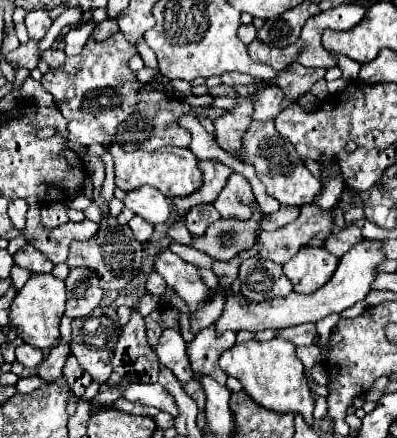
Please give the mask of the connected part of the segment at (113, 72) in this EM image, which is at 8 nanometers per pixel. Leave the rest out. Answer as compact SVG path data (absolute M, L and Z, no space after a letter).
M116 33L108 37L106 41L94 41L94 37L88 39L80 55L68 55L66 63L58 69L50 69L42 77L44 89L54 97L56 107L62 111L64 119L68 121L68 141L78 143L78 145L112 145L114 139L118 137L118 145L126 151L156 151L166 145L176 145L176 147L190 147L190 131L178 125L180 115L194 115L194 117L208 117L210 121L216 121L220 115L226 115L226 109L218 107L192 107L180 99L170 99L162 91L156 91L150 83L138 81L136 73L128 67L128 61L134 57L136 47L122 37L122 33Z

